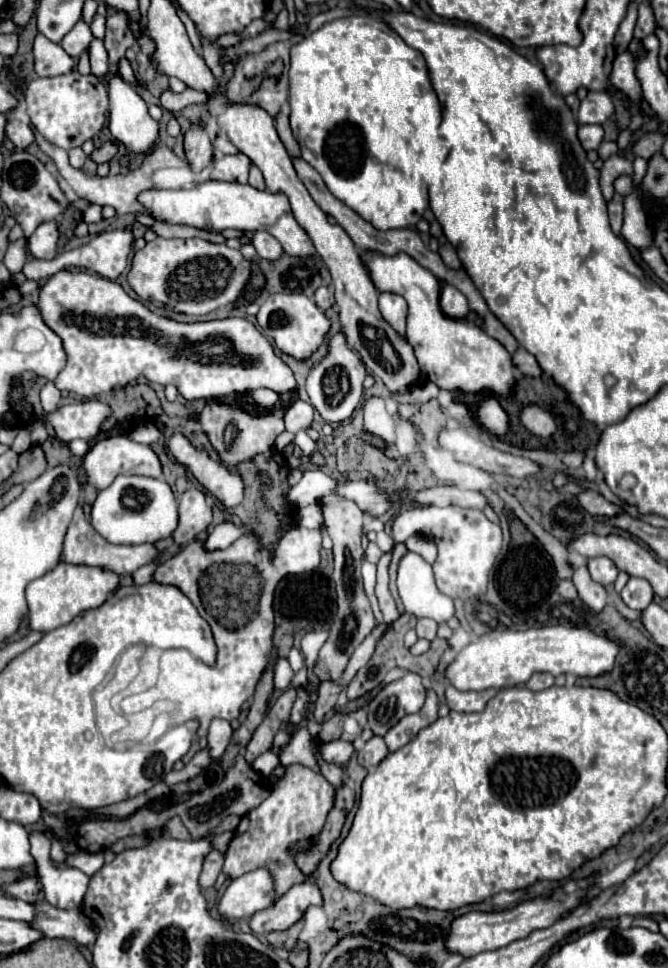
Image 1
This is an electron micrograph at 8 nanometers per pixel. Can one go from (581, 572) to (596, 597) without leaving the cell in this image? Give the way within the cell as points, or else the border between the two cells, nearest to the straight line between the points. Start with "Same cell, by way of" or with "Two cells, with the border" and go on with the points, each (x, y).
Same cell, by way of (583, 586)

